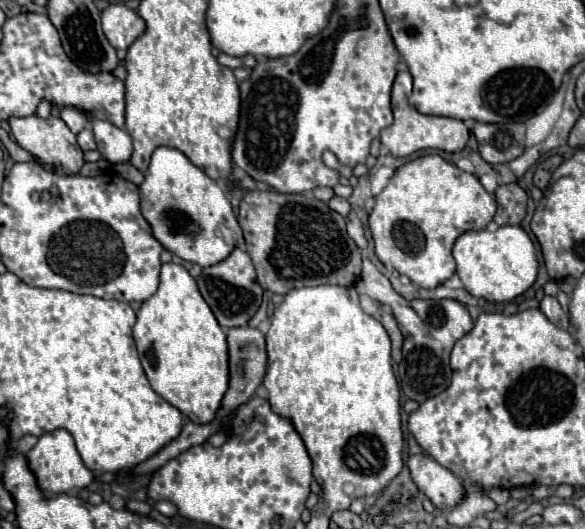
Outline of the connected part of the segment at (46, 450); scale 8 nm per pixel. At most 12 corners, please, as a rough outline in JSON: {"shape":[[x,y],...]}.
{"shape":[[66,429],[44,433],[28,451],[44,493],[84,489],[94,473]]}

